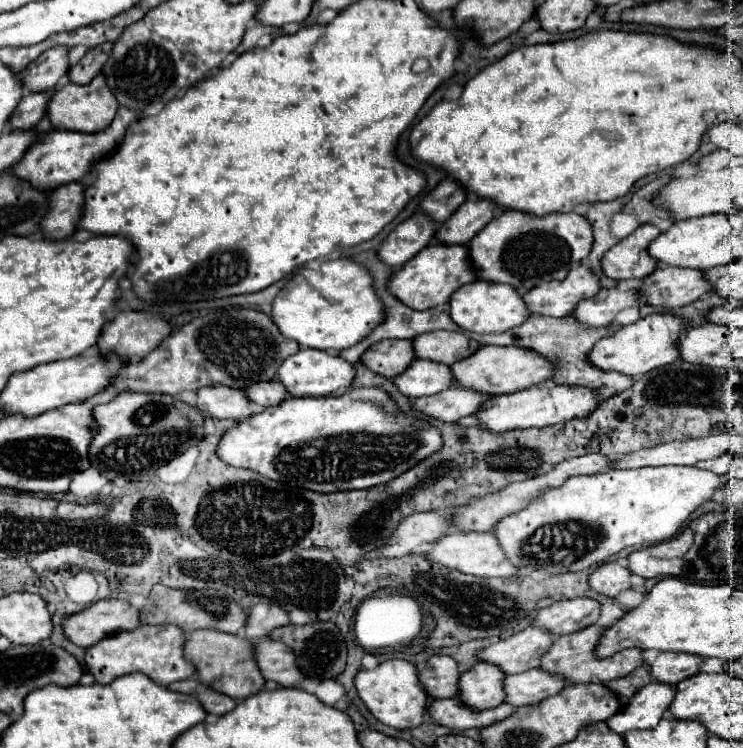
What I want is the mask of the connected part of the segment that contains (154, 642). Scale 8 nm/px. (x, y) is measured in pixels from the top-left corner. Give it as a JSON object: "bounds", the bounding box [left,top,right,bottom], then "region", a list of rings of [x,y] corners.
{"bounds":[84,625,194,685],"region":[[[140,625],[128,633],[114,633],[112,637],[104,637],[104,641],[88,647],[84,655],[86,669],[100,685],[106,685],[108,681],[128,673],[144,673],[160,685],[190,679],[194,677],[194,667],[184,659],[184,639],[186,635],[174,625]]]}

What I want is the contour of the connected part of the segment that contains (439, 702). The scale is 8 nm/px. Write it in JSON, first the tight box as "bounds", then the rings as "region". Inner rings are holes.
{"bounds":[428,699,512,731],"region":[[[434,699],[428,701],[428,717],[432,723],[448,727],[452,731],[466,731],[466,729],[482,729],[488,727],[500,719],[506,719],[508,713],[512,713],[512,705],[498,705],[496,709],[488,709],[484,713],[476,713],[474,709],[468,709],[456,699]]]}

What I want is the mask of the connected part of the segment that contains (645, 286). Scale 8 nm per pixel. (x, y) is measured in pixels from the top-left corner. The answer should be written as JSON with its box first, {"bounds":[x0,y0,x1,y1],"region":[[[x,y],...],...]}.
{"bounds":[642,265,712,309],"region":[[[672,265],[658,267],[642,281],[642,295],[646,303],[664,309],[684,307],[698,297],[712,291],[712,285],[704,281],[704,273],[696,269],[680,269]]]}

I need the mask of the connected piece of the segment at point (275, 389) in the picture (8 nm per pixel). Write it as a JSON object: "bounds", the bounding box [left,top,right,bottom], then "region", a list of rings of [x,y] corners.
{"bounds":[246,381,288,407],"region":[[[264,381],[264,383],[256,383],[252,387],[246,389],[248,397],[252,403],[260,405],[260,407],[274,407],[280,405],[286,397],[288,391],[284,389],[284,385],[280,385],[280,381]]]}

